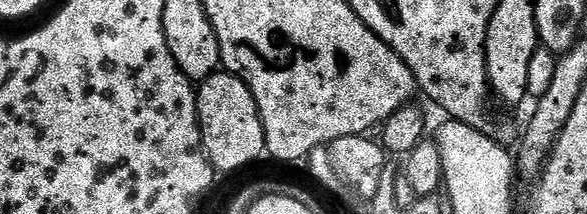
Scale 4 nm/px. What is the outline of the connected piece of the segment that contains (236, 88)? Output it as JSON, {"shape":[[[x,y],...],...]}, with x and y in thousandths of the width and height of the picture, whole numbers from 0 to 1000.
{"shape":[[[371,327],[341,379],[336,435],[336,561],[342,575],[342,682],[371,808],[404,804],[453,724],[451,612],[428,421],[404,355]]]}

